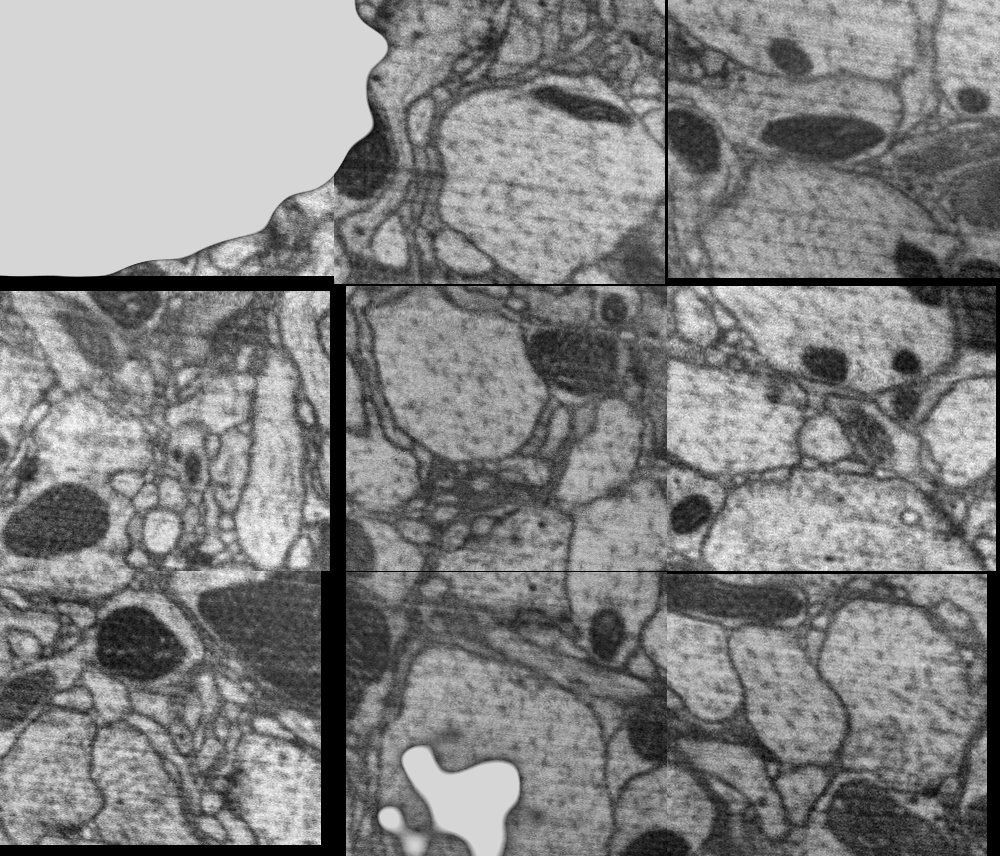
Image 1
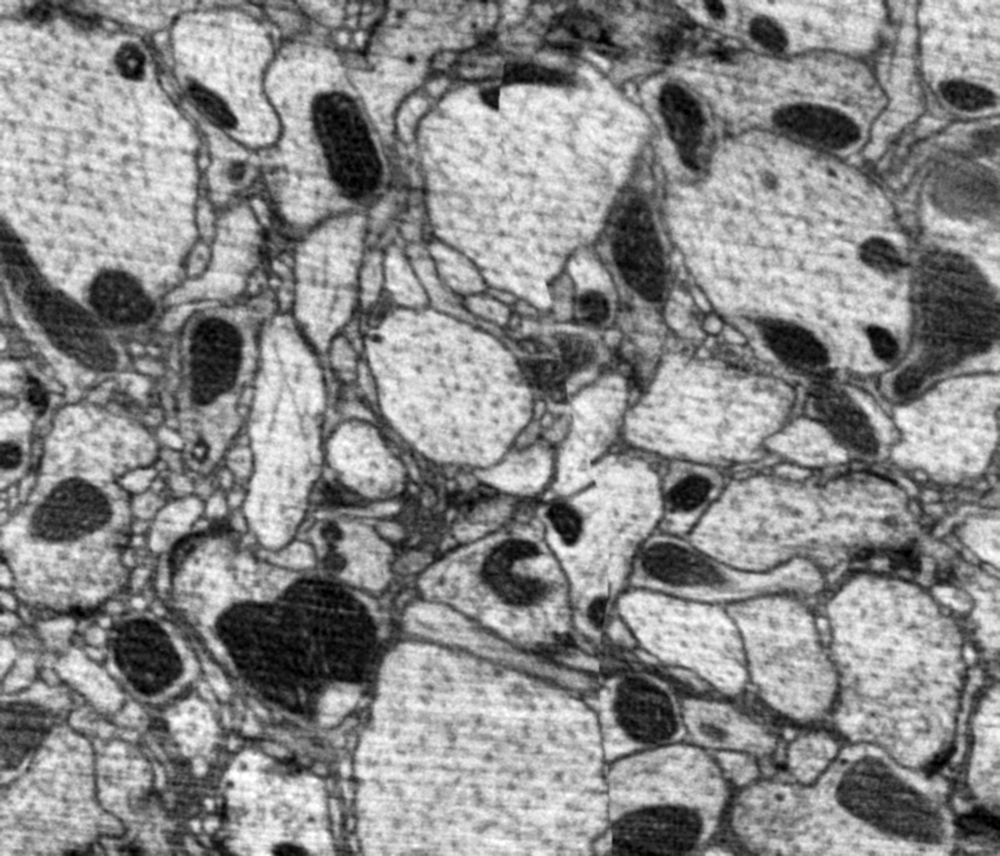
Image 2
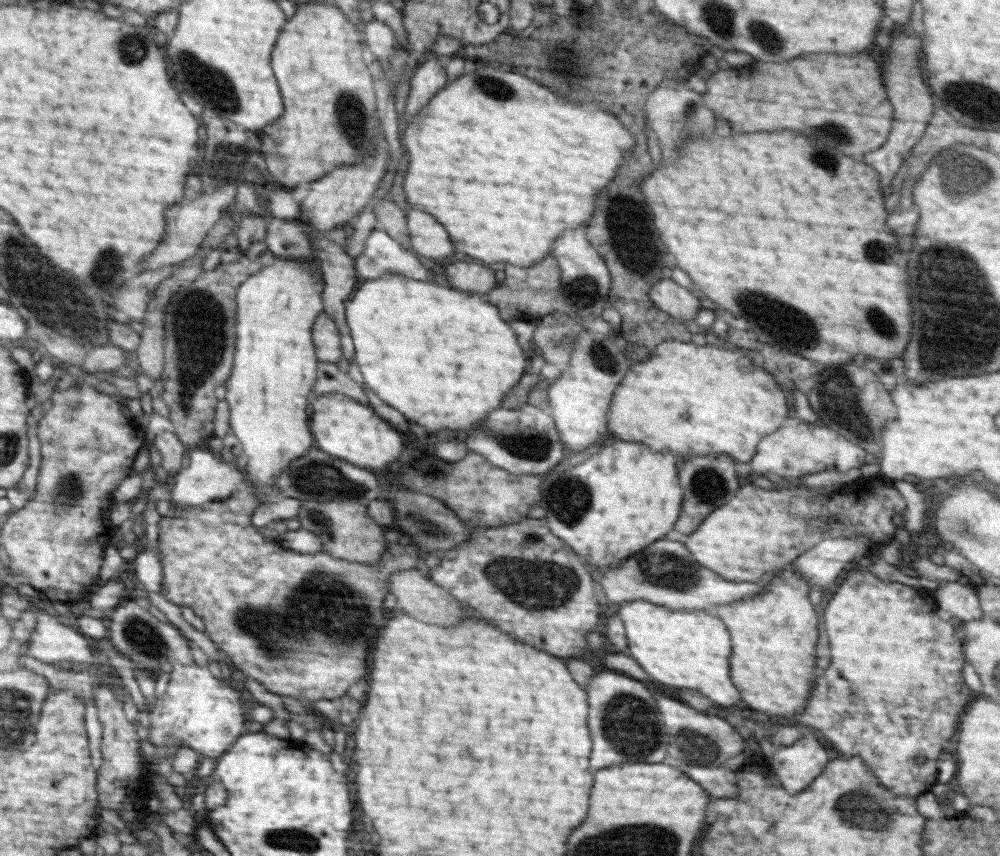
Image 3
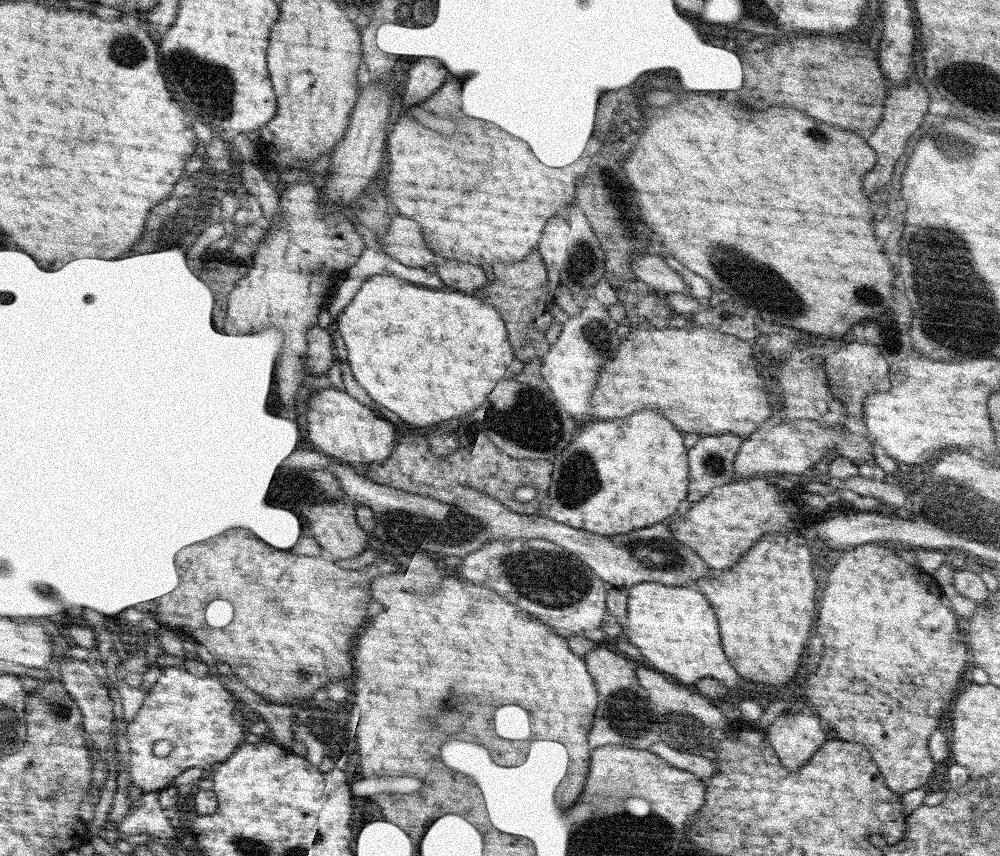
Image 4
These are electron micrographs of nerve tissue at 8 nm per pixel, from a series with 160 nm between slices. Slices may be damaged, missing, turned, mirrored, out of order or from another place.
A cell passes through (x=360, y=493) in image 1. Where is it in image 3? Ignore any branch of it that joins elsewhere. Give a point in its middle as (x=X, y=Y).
(x=343, y=427)

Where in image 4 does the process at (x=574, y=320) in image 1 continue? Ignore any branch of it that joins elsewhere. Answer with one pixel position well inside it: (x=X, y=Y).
(x=522, y=293)

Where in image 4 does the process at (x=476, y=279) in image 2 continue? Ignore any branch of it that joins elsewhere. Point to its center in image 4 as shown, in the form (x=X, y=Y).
(x=404, y=241)

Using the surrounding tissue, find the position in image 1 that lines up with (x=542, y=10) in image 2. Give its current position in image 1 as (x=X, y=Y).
(x=553, y=34)

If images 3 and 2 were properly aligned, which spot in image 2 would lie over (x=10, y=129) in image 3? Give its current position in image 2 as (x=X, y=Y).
(x=8, y=134)

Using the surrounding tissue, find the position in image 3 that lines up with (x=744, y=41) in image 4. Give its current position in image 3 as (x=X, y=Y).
(x=740, y=52)

